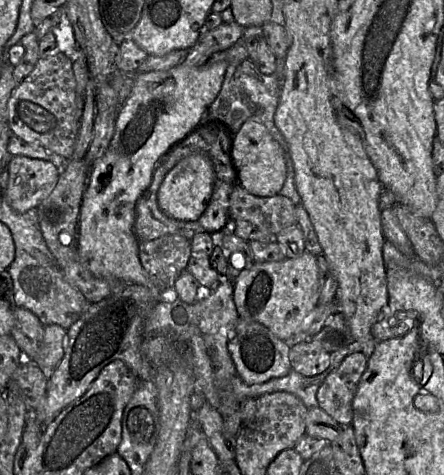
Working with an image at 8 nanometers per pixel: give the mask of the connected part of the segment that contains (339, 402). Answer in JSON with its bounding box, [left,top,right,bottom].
[318,351,367,425]

